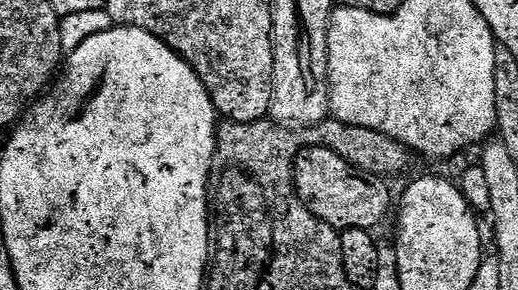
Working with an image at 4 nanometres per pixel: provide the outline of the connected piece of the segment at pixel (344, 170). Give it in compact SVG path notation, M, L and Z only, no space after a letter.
M304 147L299 150L298 154L294 156L294 191L298 195L298 200L302 202L308 210L317 217L320 223L327 223L328 225L332 225L339 232L346 231L349 227L352 229L364 229L365 231L370 231L374 229L374 226L377 225L378 222L381 221L382 218L386 215L386 210L391 210L392 207L392 199L390 203L390 187L385 178L369 175L367 171L361 171L360 168L355 167L353 163L350 163L344 157L340 157L336 153L332 153L332 149L328 149L327 147Z

